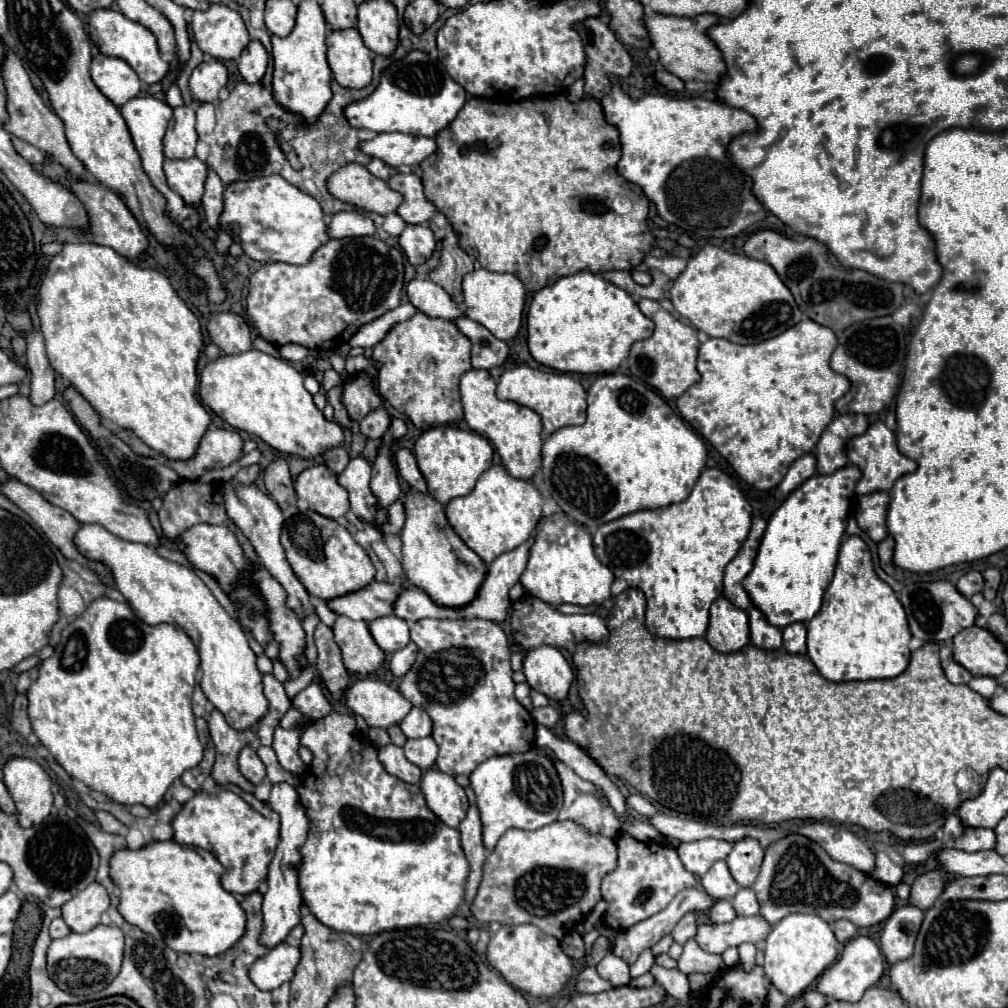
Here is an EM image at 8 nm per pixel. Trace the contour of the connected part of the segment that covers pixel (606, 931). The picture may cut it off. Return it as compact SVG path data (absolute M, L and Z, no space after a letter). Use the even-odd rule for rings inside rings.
M603 927L603 935L610 937L610 945L606 956L596 965L596 971L602 979L608 979L614 987L618 985L628 985L630 983L630 975L628 975L628 963L624 959L618 959L612 953L612 940L614 931L611 928Z

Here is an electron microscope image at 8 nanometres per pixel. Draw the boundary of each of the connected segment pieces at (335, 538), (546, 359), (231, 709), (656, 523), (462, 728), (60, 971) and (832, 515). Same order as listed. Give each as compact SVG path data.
M306 511L298 515L306 515L306 517L304 521L296 523L294 535L288 535L288 521L284 523L282 545L286 549L286 557L296 577L300 579L300 583L306 587L310 595L330 601L360 591L362 587L368 587L374 581L376 569L368 553L352 539L352 535L342 525L316 511Z
M580 271L570 277L560 277L554 285L536 291L528 309L526 327L528 327L528 347L532 357L538 363L562 373L612 373L628 357L632 343L648 339L654 333L652 319L648 319L638 309L638 305L626 291L590 271Z
M98 525L80 527L74 543L86 557L102 561L110 567L116 587L144 623L170 623L186 631L200 655L200 687L232 729L252 729L266 715L268 699L262 691L262 673L256 667L256 655L248 645L246 633L242 631L240 623L226 613L226 609L216 601L216 597L200 581L200 577L194 575L192 569L166 561L148 545L124 541Z
M712 467L712 469L704 469L692 489L692 493L682 501L682 503L672 503L668 507L658 507L658 509L640 509L640 511L634 511L630 515L624 515L616 521L610 521L610 523L604 523L598 527L598 531L594 533L594 551L598 555L598 559L610 567L610 571L620 577L620 579L626 579L630 583L630 587L638 587L644 591L646 595L646 629L652 633L652 635L658 635L658 637L664 637L664 639L692 639L692 637L704 637L706 629L708 629L708 609L710 605L714 603L714 599L718 599L722 595L722 575L724 575L724 567L728 565L730 559L734 559L734 555L738 553L738 549L742 547L744 539L748 537L750 533L750 521L752 521L752 507L742 489L738 483L726 475L724 471Z
M420 619L412 625L410 639L418 645L418 659L402 677L400 693L432 717L432 739L440 749L436 767L442 773L452 777L470 775L488 757L526 753L534 747L536 723L514 697L508 635L500 625L484 619Z
M98 925L88 933L70 933L54 939L48 947L48 975L66 993L92 995L102 991L120 971L124 953L124 933L114 925Z
M846 465L838 469L834 475L814 475L808 481L804 481L796 491L792 491L788 499L780 505L780 509L768 521L766 533L762 537L762 543L754 561L754 569L746 575L742 585L746 593L750 595L752 603L766 615L766 619L774 627L782 629L796 621L804 623L804 621L810 621L818 613L822 595L834 575L840 541L846 529L850 499L854 495L854 487L860 477L862 477L862 471L854 465Z

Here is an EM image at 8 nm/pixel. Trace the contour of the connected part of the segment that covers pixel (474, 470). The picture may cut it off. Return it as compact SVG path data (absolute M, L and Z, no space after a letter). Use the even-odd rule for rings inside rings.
M452 425L432 427L424 435L420 435L414 445L414 455L418 459L422 475L426 477L430 495L434 495L434 499L444 505L454 497L468 495L474 489L478 477L494 463L494 449L484 435Z

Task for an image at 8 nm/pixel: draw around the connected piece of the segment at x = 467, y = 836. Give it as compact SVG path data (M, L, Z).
M470 805L468 815L460 823L458 831L462 837L464 855L466 855L468 865L470 865L468 879L466 879L466 895L464 895L464 905L470 907L474 897L476 897L478 883L482 879L482 863L486 859L486 849L482 845L482 825L480 825L480 815L478 815L476 805Z

